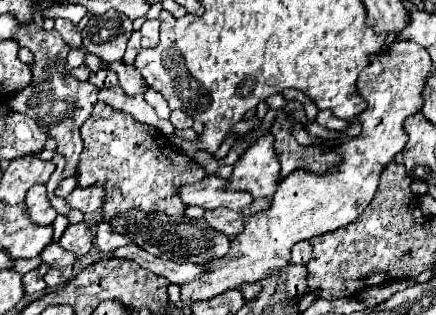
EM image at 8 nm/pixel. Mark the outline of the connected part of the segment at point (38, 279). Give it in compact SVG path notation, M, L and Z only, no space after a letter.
M32 269L30 273L26 273L26 275L22 277L22 281L24 281L24 289L26 289L28 295L46 289L46 281L44 281L44 277L38 273L38 269Z

